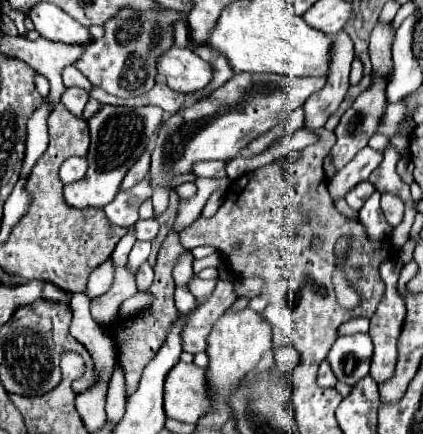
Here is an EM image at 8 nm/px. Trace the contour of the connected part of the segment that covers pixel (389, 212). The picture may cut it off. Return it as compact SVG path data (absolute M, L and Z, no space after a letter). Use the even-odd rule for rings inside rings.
M384 191L382 193L382 211L390 227L398 227L402 217L404 217L404 203L398 195Z

